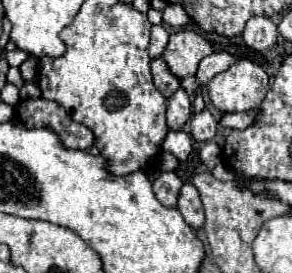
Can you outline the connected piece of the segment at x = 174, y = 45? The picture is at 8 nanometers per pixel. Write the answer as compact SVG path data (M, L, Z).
M186 29L186 31L176 31L170 35L168 47L162 57L168 63L170 71L178 79L184 79L188 75L194 75L198 69L198 63L210 53L212 53L210 41L198 35L196 31Z

